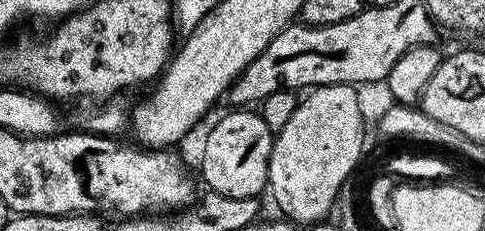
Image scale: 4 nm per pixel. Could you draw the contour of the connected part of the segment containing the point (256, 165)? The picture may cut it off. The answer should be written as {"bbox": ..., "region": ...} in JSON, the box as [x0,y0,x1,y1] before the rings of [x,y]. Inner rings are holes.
{"bbox":[201,109,274,198],"region":[[[233,109],[210,129],[205,139],[205,148],[201,151],[204,186],[227,197],[258,198],[269,182],[269,158],[274,138],[274,132],[267,129],[256,110]]]}

